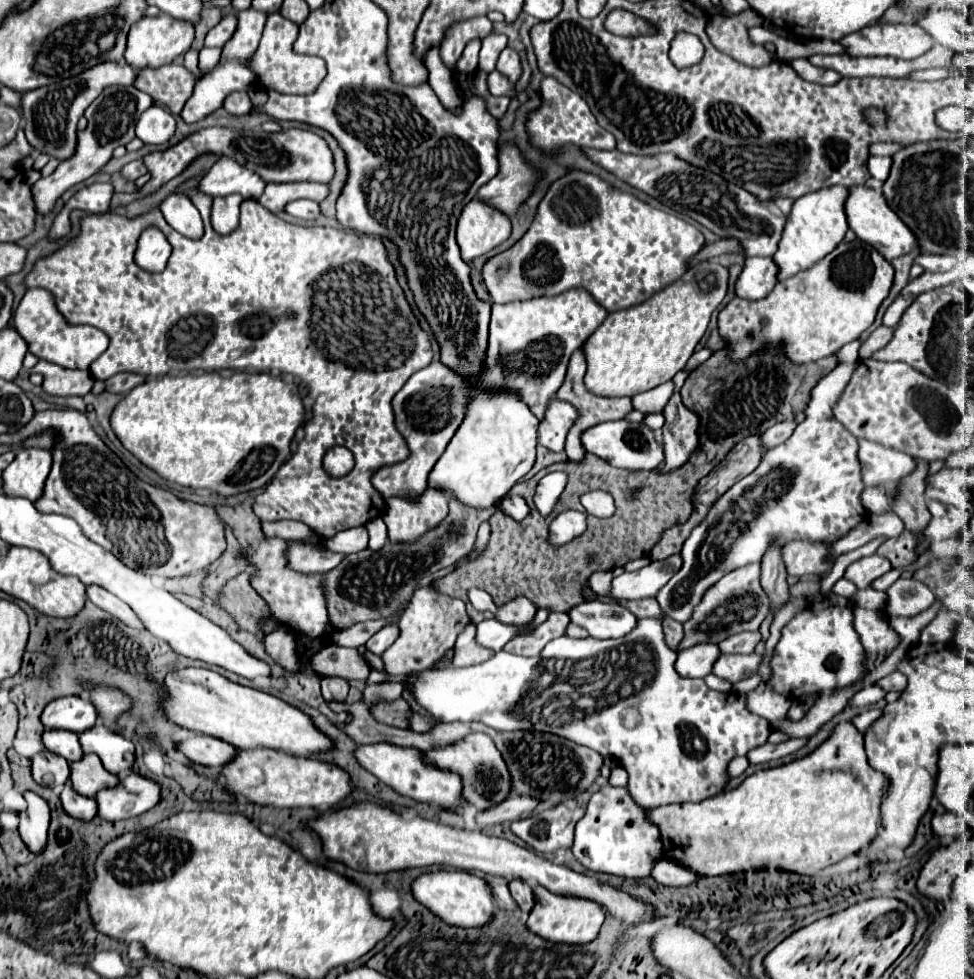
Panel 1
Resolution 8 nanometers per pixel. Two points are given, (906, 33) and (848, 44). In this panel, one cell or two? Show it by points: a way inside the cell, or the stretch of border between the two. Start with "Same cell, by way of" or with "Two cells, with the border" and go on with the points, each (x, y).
Same cell, by way of (905, 35), (889, 45)

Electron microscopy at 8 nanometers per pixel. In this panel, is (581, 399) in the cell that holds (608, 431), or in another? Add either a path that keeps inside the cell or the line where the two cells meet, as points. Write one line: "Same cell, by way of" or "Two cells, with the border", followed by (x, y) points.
Two cells, with the border (586, 453), (580, 441), (580, 435), (587, 428), (592, 428), (603, 422), (623, 419)

